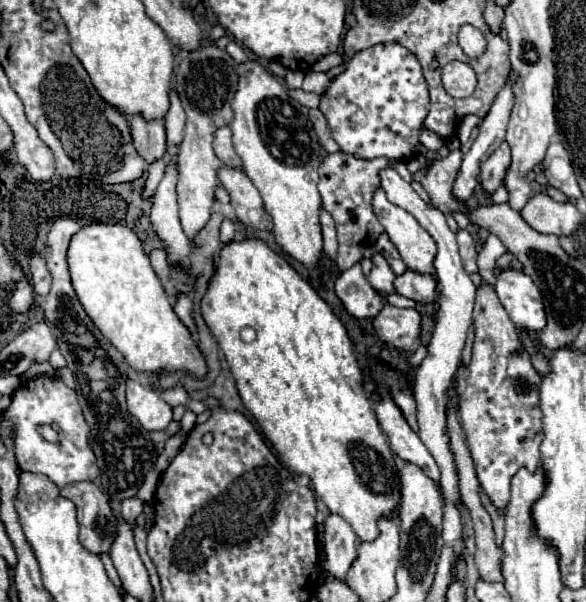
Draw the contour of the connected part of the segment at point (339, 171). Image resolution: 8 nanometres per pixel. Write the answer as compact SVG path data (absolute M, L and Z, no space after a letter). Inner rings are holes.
M343 152L327 154L319 164L319 194L321 206L327 210L337 226L337 238L341 246L341 258L337 258L337 268L343 272L363 258L363 252L373 246L383 226L377 222L371 206L373 192L379 188L379 172L389 166L387 158L359 160Z

